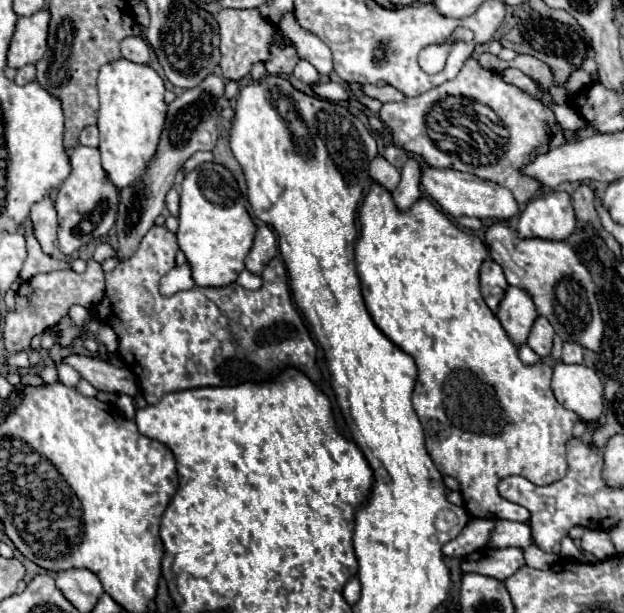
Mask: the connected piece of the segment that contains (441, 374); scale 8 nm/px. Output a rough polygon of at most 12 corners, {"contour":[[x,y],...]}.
{"contour":[[372,184],[356,270],[474,518],[566,476],[580,416],[486,306],[488,250]]}

